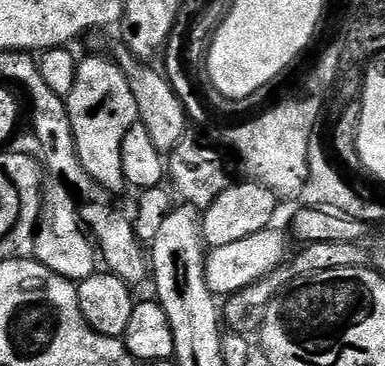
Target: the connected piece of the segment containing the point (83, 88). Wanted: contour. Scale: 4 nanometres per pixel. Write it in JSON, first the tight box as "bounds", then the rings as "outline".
{"bounds":[66,55,140,193],"outline":[[[100,55],[81,58],[76,64],[74,85],[66,96],[66,102],[70,129],[82,169],[99,187],[109,193],[117,193],[126,187],[122,169],[122,141],[126,141],[126,133],[137,126],[140,114],[128,76],[122,67],[113,60],[112,63]]]}

